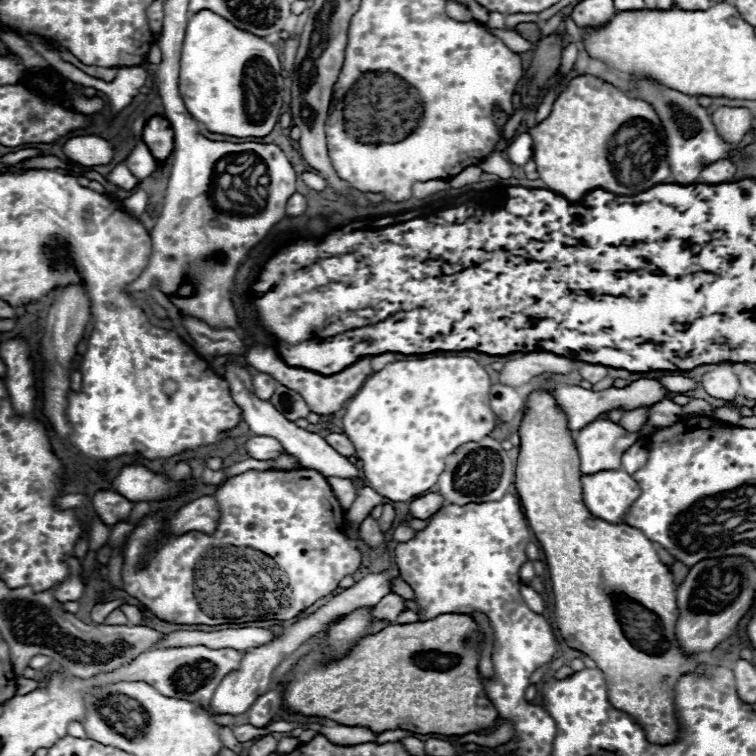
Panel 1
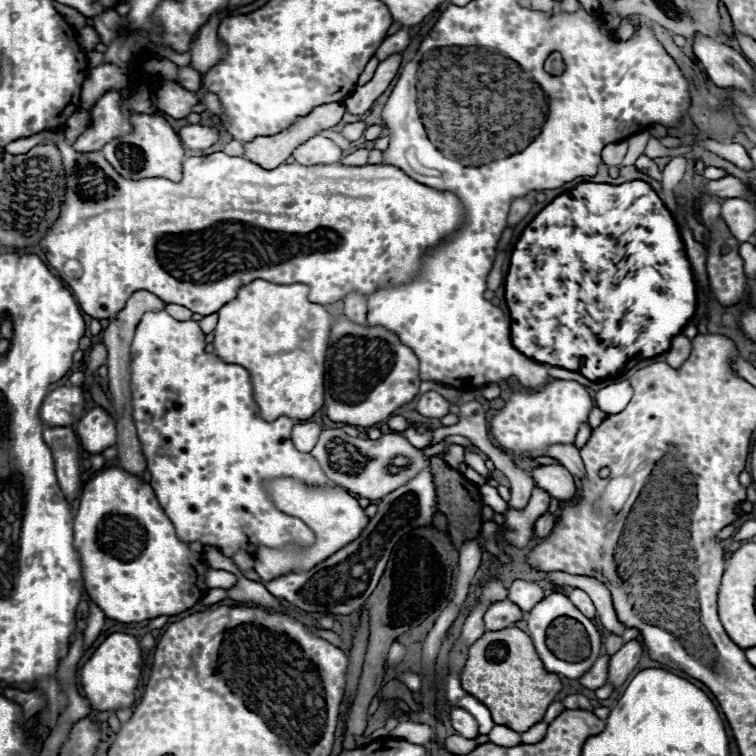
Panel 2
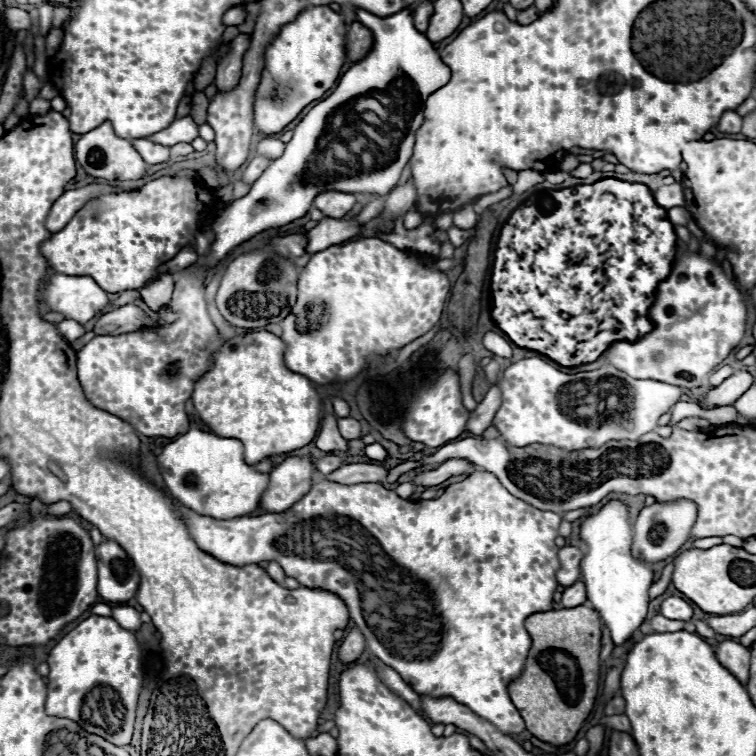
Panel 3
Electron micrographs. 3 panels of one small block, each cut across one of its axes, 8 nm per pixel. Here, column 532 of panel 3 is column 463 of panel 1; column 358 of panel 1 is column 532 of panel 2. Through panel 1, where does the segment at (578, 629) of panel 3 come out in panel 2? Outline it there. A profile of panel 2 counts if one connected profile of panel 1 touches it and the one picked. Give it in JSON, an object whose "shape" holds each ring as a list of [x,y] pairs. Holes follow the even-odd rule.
{"shape":[[[516,626],[484,632],[484,636],[470,646],[460,680],[466,692],[488,706],[496,724],[506,724],[516,732],[526,732],[540,722],[546,714],[546,708],[562,690],[560,678],[544,670],[532,638]]]}

